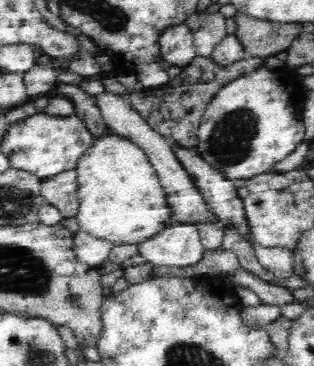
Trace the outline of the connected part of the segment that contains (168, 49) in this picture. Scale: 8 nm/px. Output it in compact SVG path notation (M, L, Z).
M185 23L164 31L159 52L163 65L186 70L197 57L193 32Z

